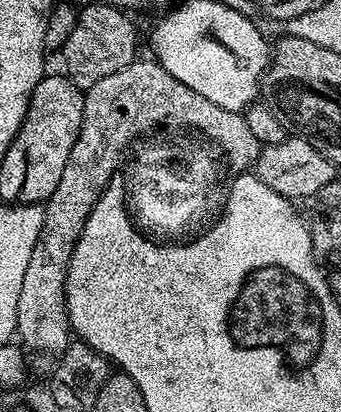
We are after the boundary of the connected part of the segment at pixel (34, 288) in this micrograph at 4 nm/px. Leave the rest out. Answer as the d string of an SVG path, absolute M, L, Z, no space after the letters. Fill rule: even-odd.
M138 58L123 66L123 70L115 70L115 74L99 78L99 82L85 92L79 138L71 150L71 158L67 158L67 166L63 166L63 178L59 178L55 194L51 194L44 205L43 230L39 230L35 250L31 250L31 262L27 262L27 271L23 273L23 286L19 289L17 336L30 353L42 352L45 356L57 358L69 349L71 329L65 283L71 254L75 250L75 242L79 242L79 234L83 234L95 202L104 194L109 179L116 176L122 167L121 155L125 147L136 136L160 124L195 128L203 135L218 140L225 148L226 158L237 170L248 169L245 168L248 164L249 167L256 165L257 157L261 155L263 146L255 134L251 134L242 113L215 106L215 102L203 98L203 94L195 94L191 86L183 86L179 78L167 74L156 59L148 59Z

